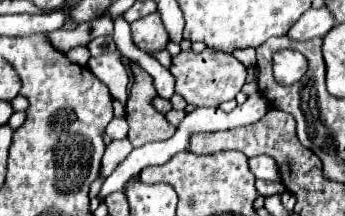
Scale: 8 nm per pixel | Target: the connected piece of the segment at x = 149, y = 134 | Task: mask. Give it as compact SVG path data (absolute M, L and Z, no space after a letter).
M133 61L129 63L129 69L133 73L125 117L129 123L129 141L133 147L141 147L149 141L173 137L175 127L151 105L151 99L157 95L153 79Z

